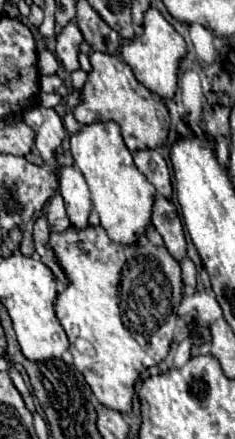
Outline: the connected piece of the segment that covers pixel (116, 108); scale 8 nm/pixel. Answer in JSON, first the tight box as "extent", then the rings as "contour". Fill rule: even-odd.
{"extent":[73,52,169,152],"contour":[[[91,52],[91,66],[89,78],[83,86],[83,100],[79,106],[73,108],[73,116],[79,124],[93,124],[93,122],[107,122],[113,120],[121,126],[123,140],[131,152],[137,150],[155,150],[163,146],[167,140],[167,128],[169,128],[169,114],[163,102],[155,102],[153,94],[133,76],[133,70],[129,64],[117,56],[105,54],[105,52]]]}

